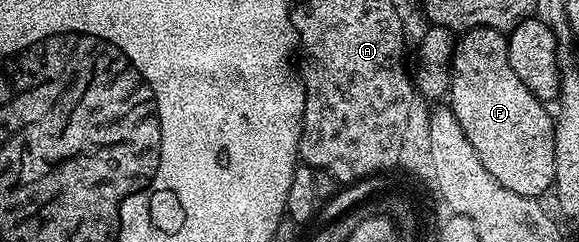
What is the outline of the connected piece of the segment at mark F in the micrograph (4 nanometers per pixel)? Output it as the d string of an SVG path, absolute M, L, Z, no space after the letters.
M470 27L455 40L452 52L450 106L454 117L458 117L458 125L462 125L462 133L466 133L482 165L486 165L490 177L494 177L498 185L510 189L510 193L536 199L547 187L549 190L555 184L554 115L544 108L547 106L541 99L534 97L534 93L530 93L526 85L522 85L522 81L518 81L518 73L510 69L508 37L505 32L489 27Z

